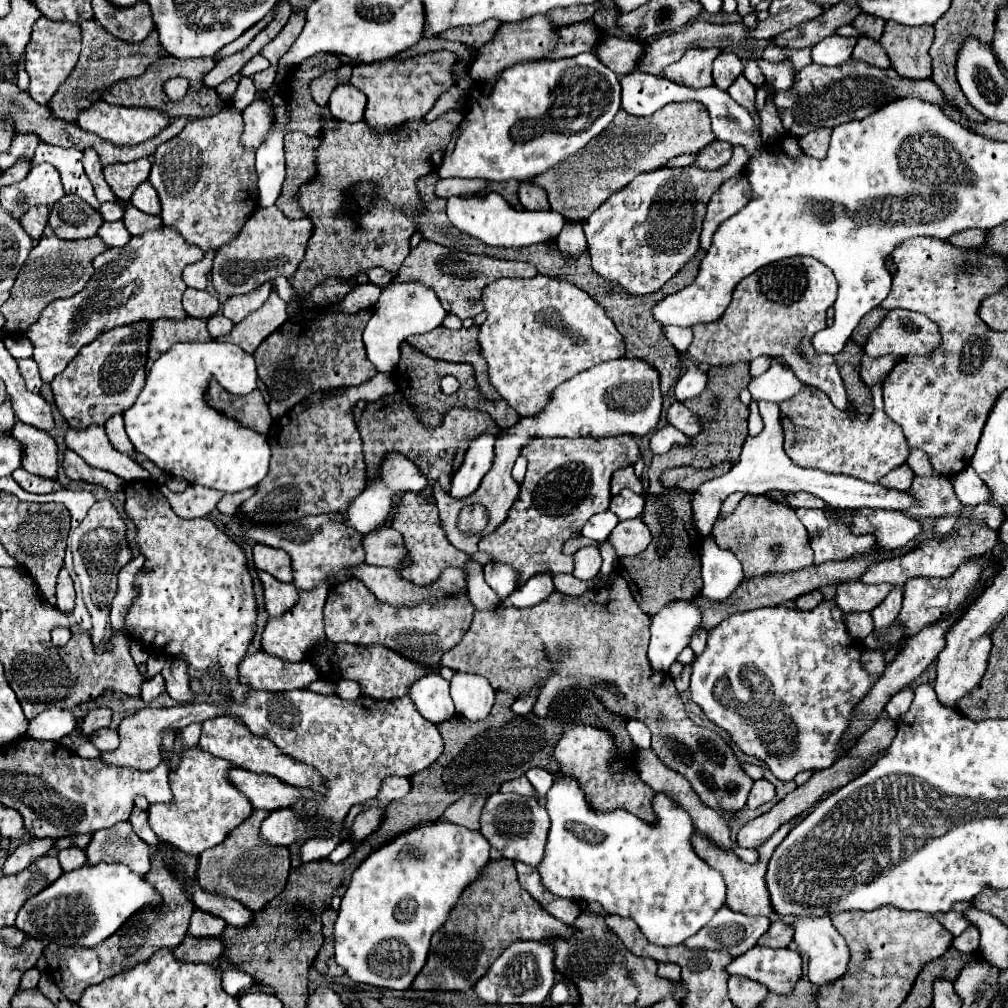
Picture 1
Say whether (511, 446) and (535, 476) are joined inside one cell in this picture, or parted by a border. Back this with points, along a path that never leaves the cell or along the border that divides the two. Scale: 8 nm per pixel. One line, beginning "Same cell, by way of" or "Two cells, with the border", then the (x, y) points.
Two cells, with the border (521, 456), (521, 452), (524, 450), (524, 447), (527, 447), (534, 439), (537, 438), (605, 438)

